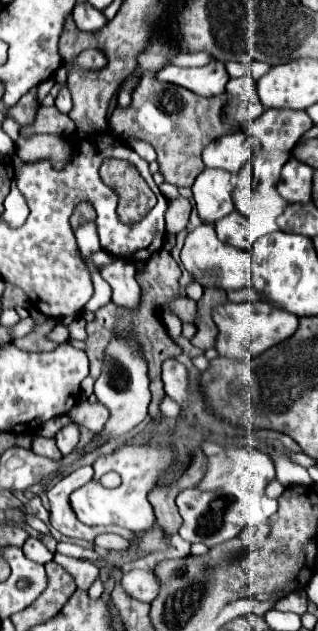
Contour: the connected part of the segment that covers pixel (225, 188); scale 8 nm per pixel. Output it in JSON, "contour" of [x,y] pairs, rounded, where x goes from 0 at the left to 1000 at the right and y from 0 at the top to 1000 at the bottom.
{"contour":[[[645,268],[607,290],[607,312],[619,322],[626,344],[645,353],[676,357],[676,350],[739,334],[733,300],[739,277],[695,268]]]}

